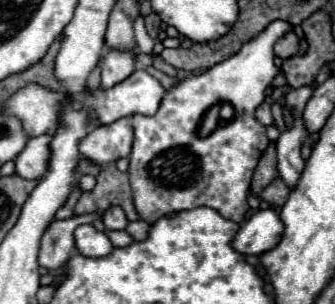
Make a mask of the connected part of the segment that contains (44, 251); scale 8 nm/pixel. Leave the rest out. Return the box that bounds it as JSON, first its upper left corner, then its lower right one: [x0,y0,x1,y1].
[39,215,95,269]

